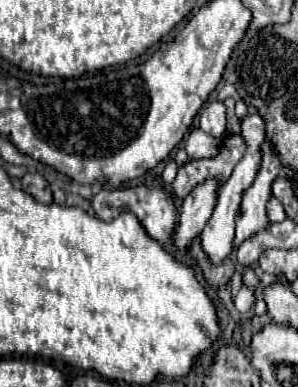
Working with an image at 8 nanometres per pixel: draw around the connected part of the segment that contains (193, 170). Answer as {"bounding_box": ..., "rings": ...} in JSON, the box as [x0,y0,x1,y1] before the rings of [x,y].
{"bounding_box":[172,133,246,201],"rings":[[[240,133],[224,137],[218,155],[210,159],[188,161],[186,165],[178,167],[178,175],[172,183],[172,195],[178,201],[182,201],[196,185],[212,178],[217,179],[221,188],[231,176],[234,167],[244,157],[244,153],[246,153],[246,143]]]}

